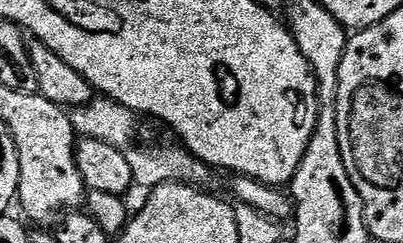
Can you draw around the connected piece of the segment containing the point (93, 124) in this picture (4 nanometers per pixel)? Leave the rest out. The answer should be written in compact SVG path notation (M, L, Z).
M98 97L89 105L75 107L69 112L70 120L74 126L75 136L83 139L95 139L112 145L115 149L126 152L128 166L132 169L132 177L135 184L140 188L153 189L165 183L185 183L187 185L206 185L212 175L211 168L190 154L185 147L130 147L130 139L138 135L134 128L136 113L124 105L120 105L115 99Z

